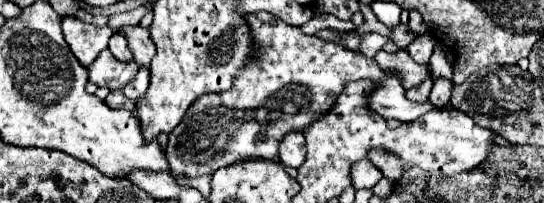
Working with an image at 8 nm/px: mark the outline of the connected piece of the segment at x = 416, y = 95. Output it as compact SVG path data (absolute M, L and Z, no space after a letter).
M428 78L428 80L426 80L426 82L422 82L420 86L410 88L410 90L406 92L406 98L408 98L408 100L412 100L412 102L426 102L426 100L428 100L430 90L432 90L432 80Z

